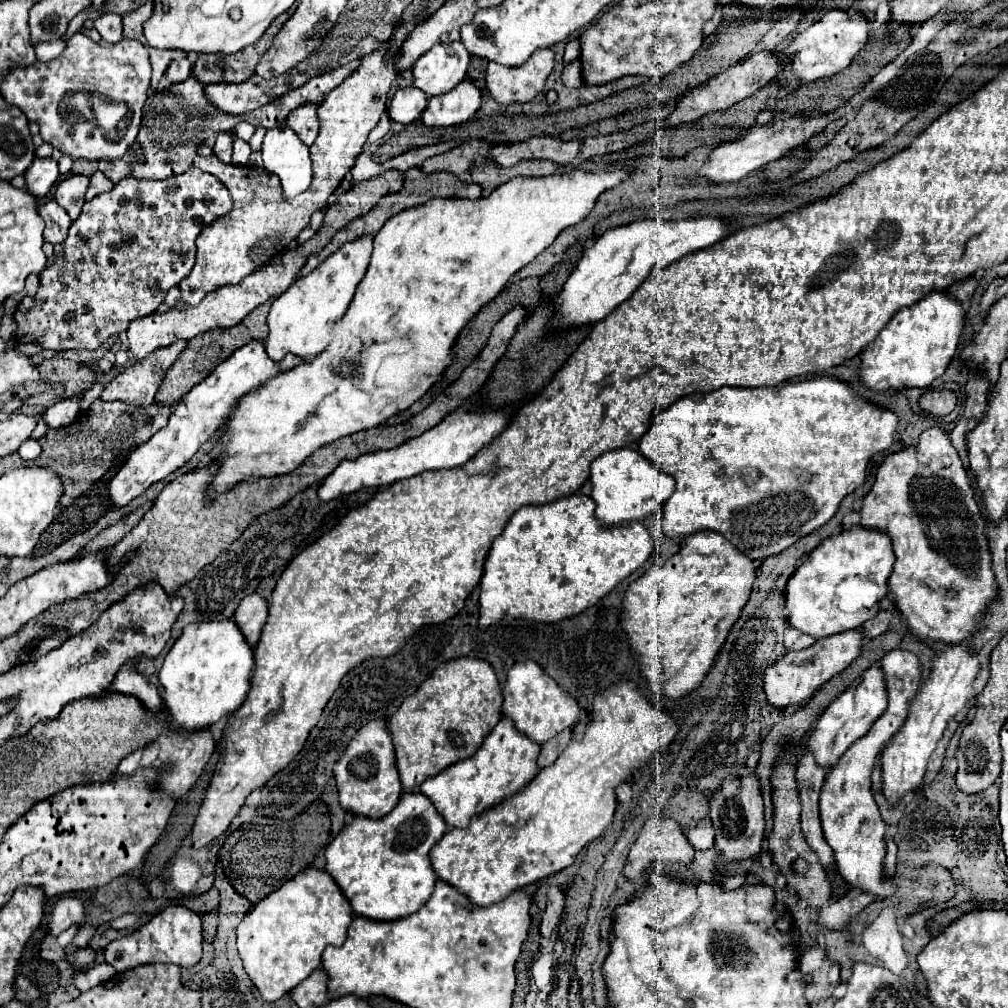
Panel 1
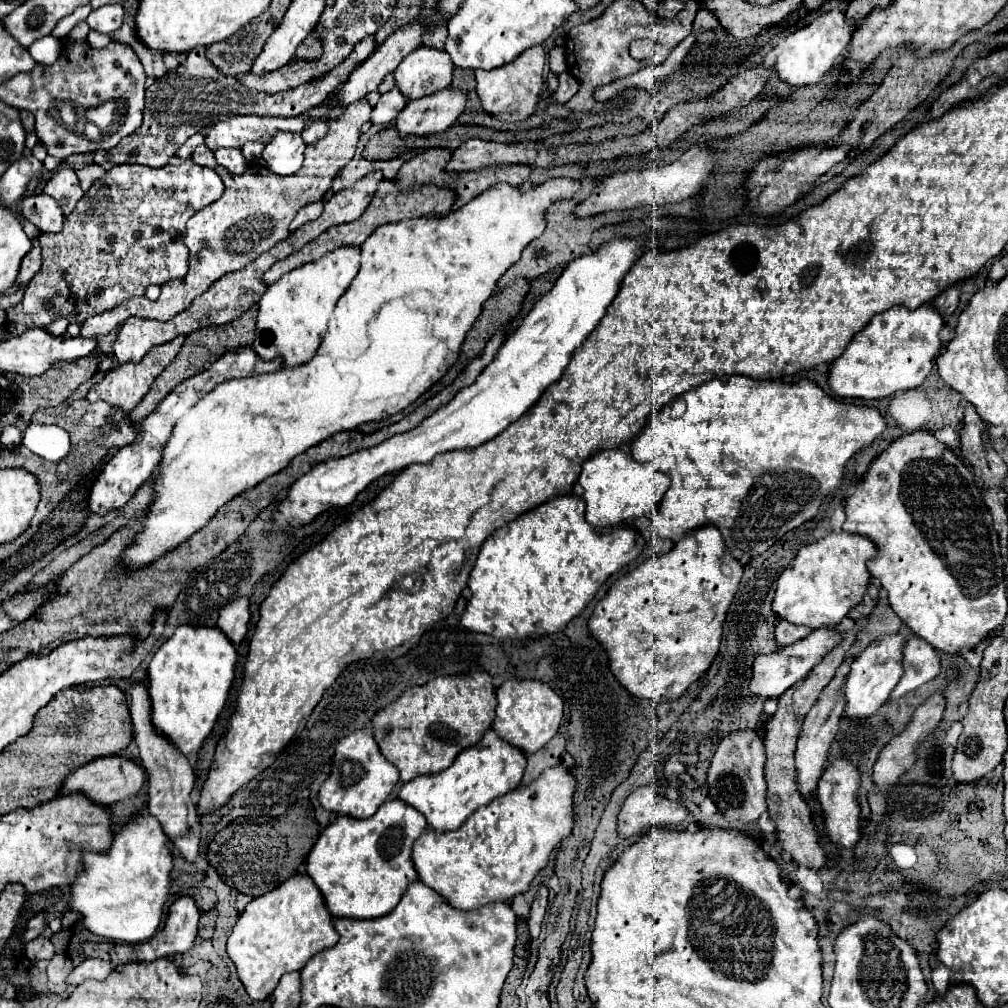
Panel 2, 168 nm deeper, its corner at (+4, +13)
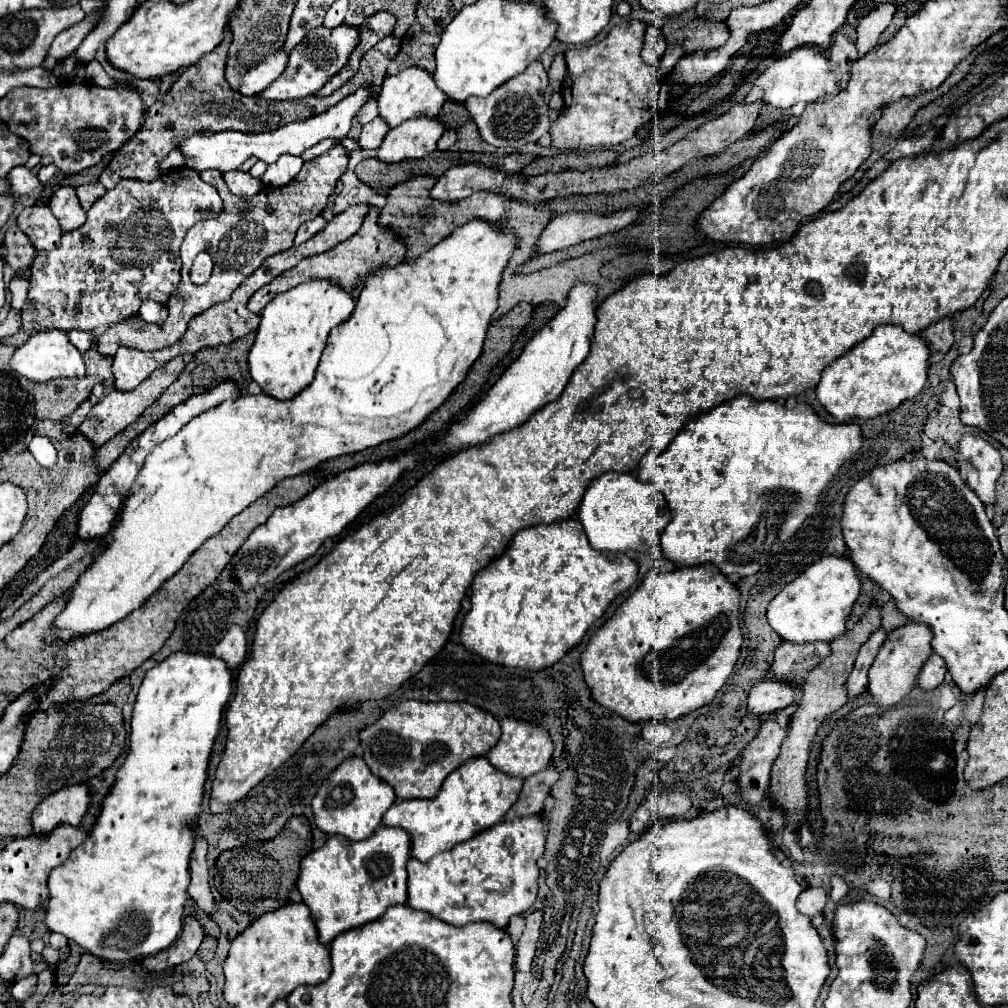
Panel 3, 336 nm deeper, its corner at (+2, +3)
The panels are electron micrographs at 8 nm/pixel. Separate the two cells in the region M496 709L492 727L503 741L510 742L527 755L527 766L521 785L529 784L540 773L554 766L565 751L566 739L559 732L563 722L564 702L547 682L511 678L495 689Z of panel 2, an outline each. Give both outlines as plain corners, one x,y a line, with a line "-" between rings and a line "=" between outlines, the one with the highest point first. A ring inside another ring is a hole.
511,678
495,689
495,695
497,705
492,723
495,733
526,755
543,749
559,731
563,722
564,702
547,682
=
557,731
556,735
546,743
537,753
527,755
527,766
524,771
521,785
529,784
531,781
538,778
540,773
554,766
561,759
562,752
565,751
566,739
561,732

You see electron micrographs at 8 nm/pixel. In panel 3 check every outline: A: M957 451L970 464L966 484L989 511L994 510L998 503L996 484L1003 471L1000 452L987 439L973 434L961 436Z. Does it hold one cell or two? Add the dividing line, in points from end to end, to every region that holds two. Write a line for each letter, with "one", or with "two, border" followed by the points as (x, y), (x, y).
A: one

